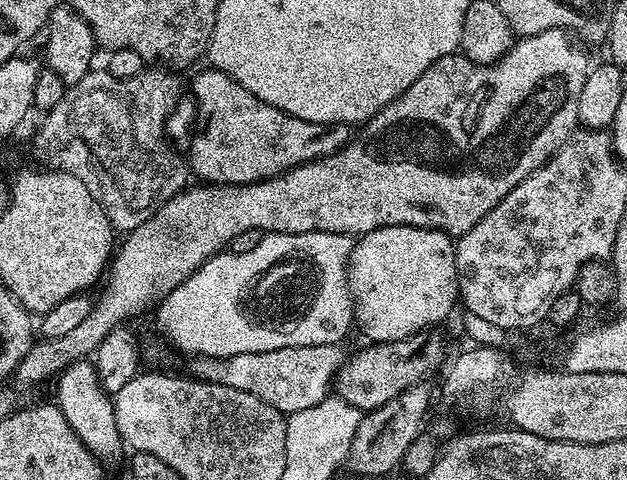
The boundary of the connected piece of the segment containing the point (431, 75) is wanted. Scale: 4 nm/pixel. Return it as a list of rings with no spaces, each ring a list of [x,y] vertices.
[[[545,30],[539,34],[533,34],[527,38],[519,37],[515,41],[512,49],[505,54],[498,62],[493,62],[487,66],[480,65],[479,62],[468,60],[466,55],[461,52],[455,52],[436,60],[432,68],[428,68],[396,100],[392,100],[380,112],[376,112],[372,117],[365,119],[362,131],[355,133],[351,137],[350,143],[344,148],[340,148],[332,156],[318,158],[314,162],[309,162],[303,166],[292,168],[287,174],[277,174],[275,178],[266,178],[262,182],[249,182],[247,186],[227,186],[225,184],[194,184],[179,194],[172,195],[168,201],[160,207],[153,216],[144,224],[140,224],[136,229],[129,231],[126,238],[121,239],[116,253],[108,266],[108,273],[105,275],[106,291],[97,299],[93,299],[88,316],[84,318],[73,332],[68,332],[62,338],[51,338],[45,342],[42,340],[35,341],[28,348],[28,352],[18,365],[16,378],[19,378],[26,386],[32,386],[36,382],[44,382],[48,378],[53,379],[62,373],[66,366],[87,356],[93,355],[98,349],[98,345],[112,332],[117,326],[129,323],[129,318],[137,316],[141,310],[146,310],[155,305],[159,300],[165,298],[172,288],[176,288],[188,276],[192,276],[197,270],[206,263],[207,258],[213,258],[215,254],[225,251],[232,239],[240,236],[240,232],[249,230],[260,230],[267,234],[299,234],[300,232],[332,232],[333,234],[348,234],[351,236],[361,236],[372,232],[376,228],[388,228],[389,226],[415,226],[416,228],[428,228],[429,230],[442,230],[445,234],[451,236],[461,236],[466,234],[470,229],[480,221],[516,184],[520,184],[532,172],[543,166],[561,146],[570,139],[578,121],[578,105],[580,104],[580,92],[584,88],[584,80],[592,68],[592,62],[586,59],[586,54],[581,50],[581,45],[573,46],[570,43],[571,35],[565,30]]]

